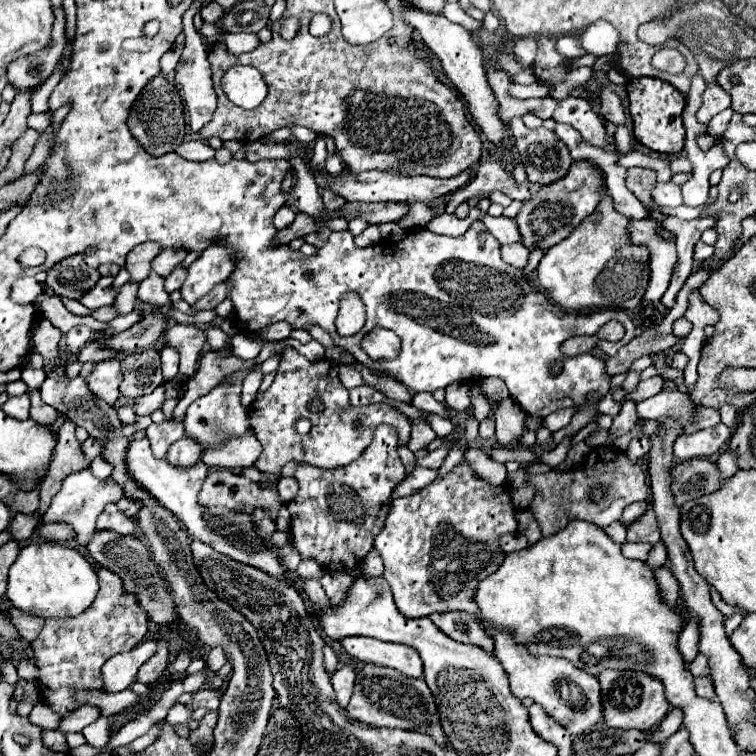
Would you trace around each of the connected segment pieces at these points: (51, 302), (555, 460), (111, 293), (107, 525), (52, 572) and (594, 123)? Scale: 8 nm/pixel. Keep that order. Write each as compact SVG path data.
M41 295L37 301L35 301L35 309L37 309L37 315L49 319L57 329L61 329L63 333L67 333L71 327L75 325L85 325L85 317L77 317L73 313L69 313L61 299L59 297L47 297L47 295Z
M565 437L553 451L545 451L541 455L541 463L549 465L549 467L555 467L555 465L559 465L565 459L565 455L567 455L569 449L571 449L571 437Z
M101 277L97 287L91 289L91 293L85 293L81 297L81 303L89 309L97 309L103 305L113 305L117 297L117 291L113 289L113 277Z
M109 503L107 509L99 515L97 519L97 531L103 529L113 529L115 533L123 533L123 535L135 535L136 532L135 519L127 517L116 506L115 503Z
M29 543L9 567L7 599L25 613L39 617L75 617L81 615L97 595L97 575L87 559L71 547L57 543Z
M565 97L559 101L555 113L553 113L553 119L557 123L565 123L565 125L571 125L575 127L583 139L595 147L601 147L601 149L607 149L607 151L613 151L617 153L615 145L611 145L607 141L607 133L605 133L605 125L603 121L597 117L597 113L593 111L591 103L585 101L585 99L575 99L575 97Z

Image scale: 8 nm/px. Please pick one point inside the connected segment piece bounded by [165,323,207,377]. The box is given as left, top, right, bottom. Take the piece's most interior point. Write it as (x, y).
(187, 339)

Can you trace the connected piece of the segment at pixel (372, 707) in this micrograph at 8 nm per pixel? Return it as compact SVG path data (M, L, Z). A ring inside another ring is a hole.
M359 663L355 681L357 683L353 687L353 697L347 707L349 717L357 717L357 721L377 725L377 727L401 727L407 731L427 733L439 745L447 743L447 737L441 729L441 719L439 719L435 699L425 679L411 679L395 669L381 667L375 663Z

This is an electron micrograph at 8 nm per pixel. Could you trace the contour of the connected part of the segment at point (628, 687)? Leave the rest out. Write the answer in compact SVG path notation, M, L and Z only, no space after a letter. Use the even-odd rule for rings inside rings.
M605 669L597 675L601 683L601 701L603 701L603 719L607 727L613 729L639 729L649 731L657 723L663 721L663 717L669 713L669 705L663 697L663 685L661 681L647 677L645 673L635 671L611 671ZM635 675L635 681L633 681Z

